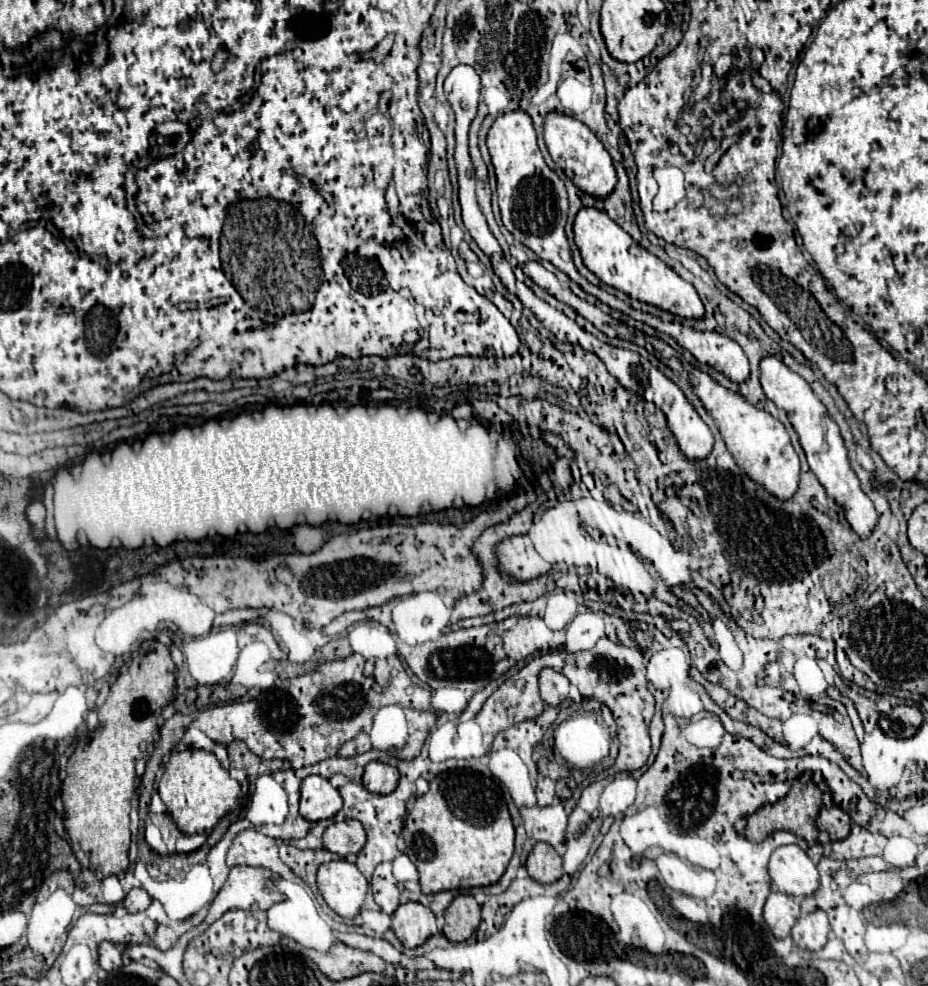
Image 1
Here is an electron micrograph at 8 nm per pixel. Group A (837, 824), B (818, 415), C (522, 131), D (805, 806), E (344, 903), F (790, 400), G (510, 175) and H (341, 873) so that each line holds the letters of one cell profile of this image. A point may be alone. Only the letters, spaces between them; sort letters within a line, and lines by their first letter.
A
B F
C G
D
E H

